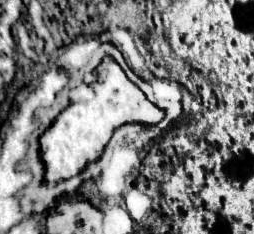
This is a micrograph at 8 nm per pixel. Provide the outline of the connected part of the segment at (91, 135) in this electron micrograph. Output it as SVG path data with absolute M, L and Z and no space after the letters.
M105 59L97 69L97 81L95 81L95 99L85 101L85 103L71 103L69 109L65 109L55 123L43 133L41 137L41 155L47 167L45 179L49 183L57 183L61 179L73 177L79 171L85 169L85 163L97 161L101 151L105 149L107 141L111 139L113 131L119 125L125 123L147 123L155 125L163 119L163 111L147 101L147 97L141 93L139 87L135 87L123 69L111 61Z

